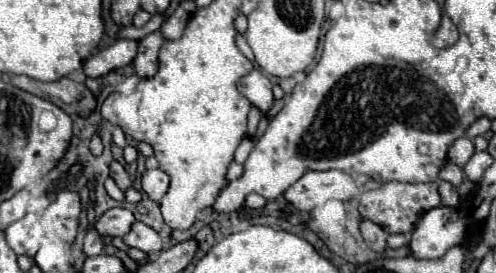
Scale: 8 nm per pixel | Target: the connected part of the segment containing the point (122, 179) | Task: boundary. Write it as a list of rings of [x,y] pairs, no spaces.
[[[113,161],[113,163],[111,163],[111,177],[115,179],[115,183],[117,183],[117,187],[119,187],[121,191],[127,191],[127,189],[131,187],[131,179],[129,179],[127,171],[123,169],[123,165],[121,165],[119,161]]]

